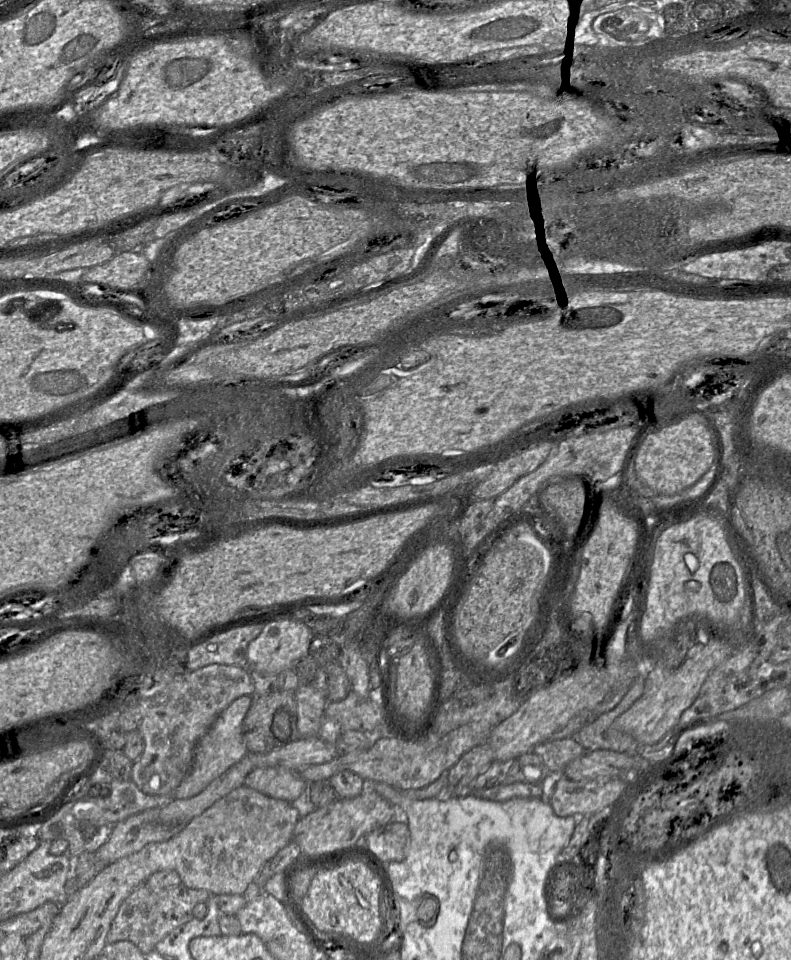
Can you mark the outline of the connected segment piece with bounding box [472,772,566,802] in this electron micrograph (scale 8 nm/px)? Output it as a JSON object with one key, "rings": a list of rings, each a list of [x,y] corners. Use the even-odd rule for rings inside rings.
{"rings":[[[548,773],[542,783],[515,782],[494,786],[489,789],[477,789],[472,794],[492,801],[507,801],[514,798],[539,798],[549,802],[557,780],[566,777],[562,774]]]}

